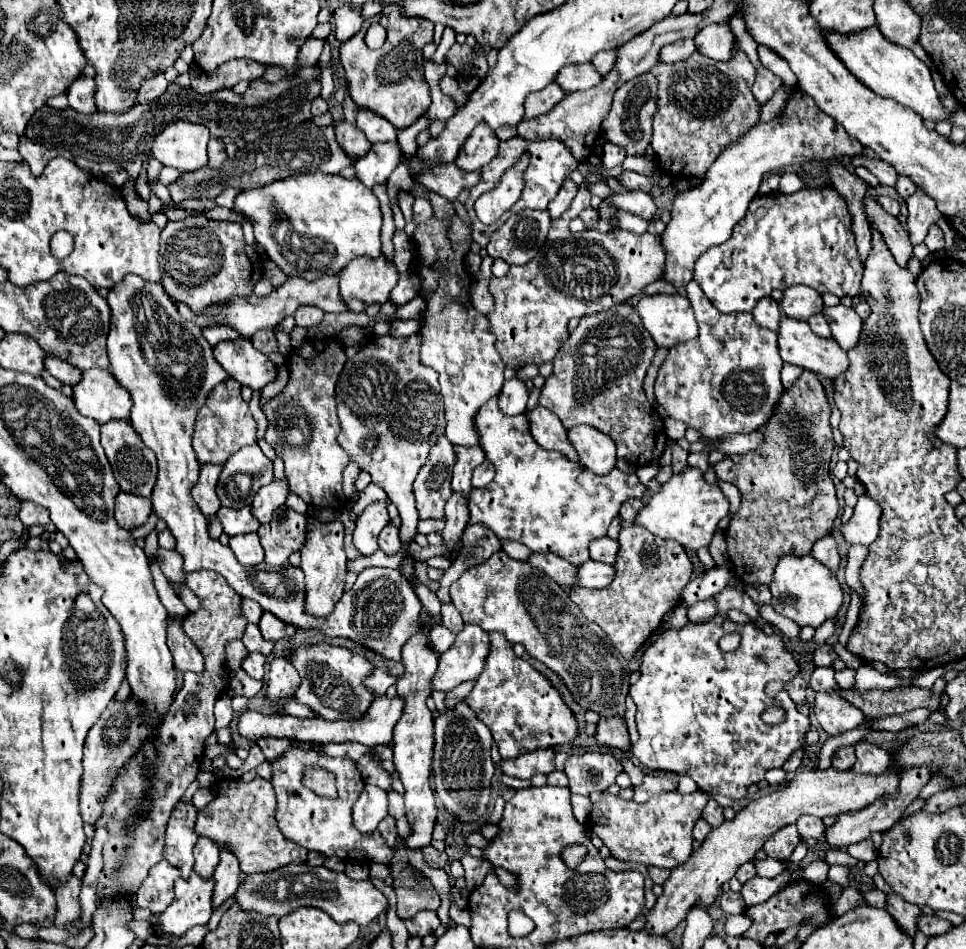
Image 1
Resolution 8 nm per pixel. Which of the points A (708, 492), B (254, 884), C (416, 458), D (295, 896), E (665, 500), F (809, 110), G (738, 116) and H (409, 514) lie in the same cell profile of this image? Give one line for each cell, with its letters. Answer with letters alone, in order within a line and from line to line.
A E
B D
C H
F
G

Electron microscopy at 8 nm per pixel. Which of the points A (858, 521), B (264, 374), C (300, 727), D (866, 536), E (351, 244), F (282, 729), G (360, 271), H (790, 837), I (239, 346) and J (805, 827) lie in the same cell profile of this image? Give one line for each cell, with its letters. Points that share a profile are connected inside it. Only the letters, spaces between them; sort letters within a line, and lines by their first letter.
A D
B I
C F
E
G
H
J

